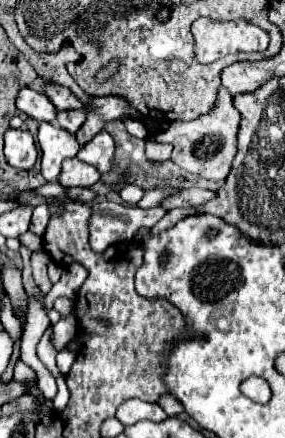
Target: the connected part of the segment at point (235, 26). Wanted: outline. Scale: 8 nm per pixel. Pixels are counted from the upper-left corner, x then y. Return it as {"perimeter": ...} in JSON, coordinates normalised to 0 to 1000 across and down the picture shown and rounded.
{"perimeter":[[[698,43],[677,53],[670,75],[684,84],[684,130],[705,148],[747,144],[796,121],[916,116],[944,103],[944,80],[860,48],[754,53]]]}

